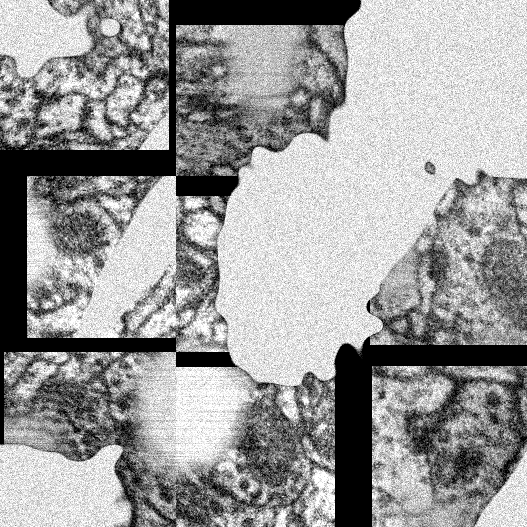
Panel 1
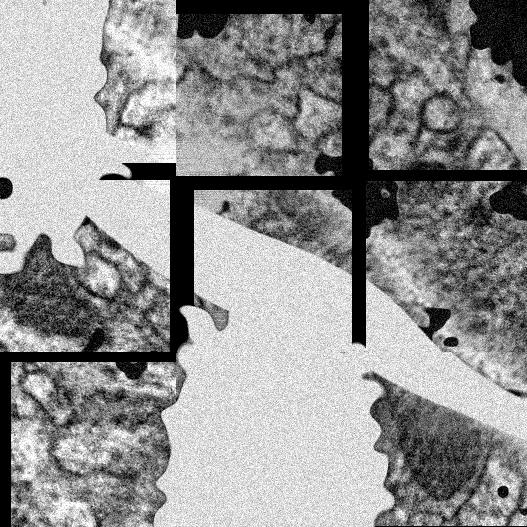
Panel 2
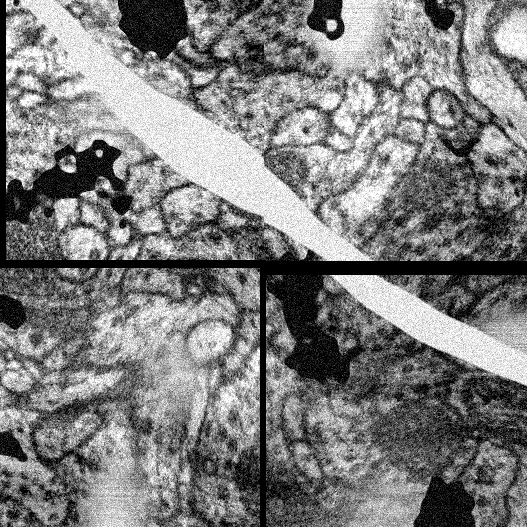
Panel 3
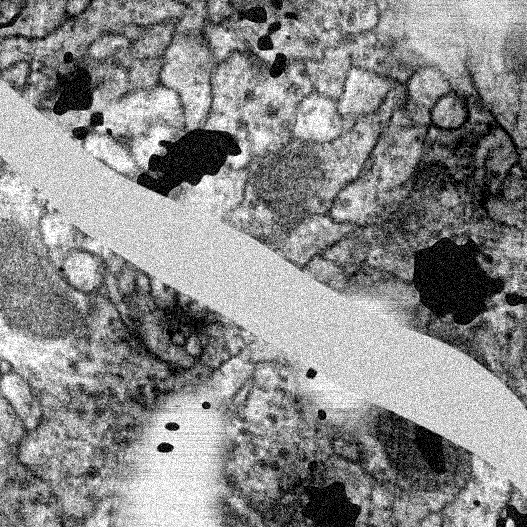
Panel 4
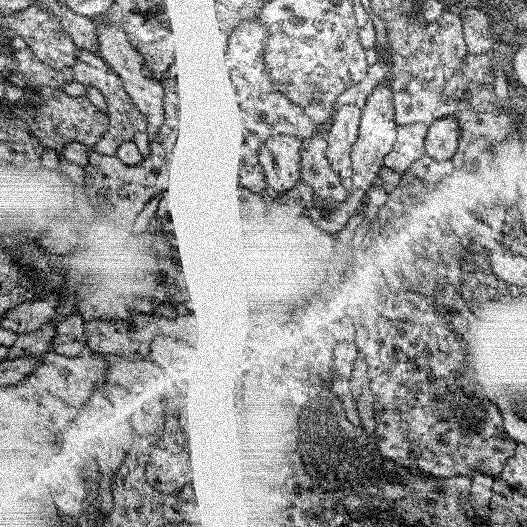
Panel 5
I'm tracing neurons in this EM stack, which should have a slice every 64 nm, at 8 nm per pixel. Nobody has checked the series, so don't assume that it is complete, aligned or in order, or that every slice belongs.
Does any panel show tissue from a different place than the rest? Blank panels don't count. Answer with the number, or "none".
none

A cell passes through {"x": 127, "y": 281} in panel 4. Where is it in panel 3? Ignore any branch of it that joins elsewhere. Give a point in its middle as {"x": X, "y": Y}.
{"x": 110, "y": 276}

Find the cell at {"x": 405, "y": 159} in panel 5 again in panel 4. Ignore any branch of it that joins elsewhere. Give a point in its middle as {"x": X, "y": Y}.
{"x": 425, "y": 88}

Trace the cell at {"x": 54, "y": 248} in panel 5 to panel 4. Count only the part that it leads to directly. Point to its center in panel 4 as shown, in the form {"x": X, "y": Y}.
{"x": 84, "y": 270}

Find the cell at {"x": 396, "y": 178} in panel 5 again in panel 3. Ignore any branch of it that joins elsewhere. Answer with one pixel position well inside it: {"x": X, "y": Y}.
{"x": 412, "y": 129}

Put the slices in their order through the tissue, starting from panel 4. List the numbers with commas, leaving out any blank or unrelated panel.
4, 2, 3, 1, 5

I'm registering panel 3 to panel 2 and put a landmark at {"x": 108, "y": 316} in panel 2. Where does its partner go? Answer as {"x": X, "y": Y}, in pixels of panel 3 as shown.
{"x": 93, "y": 297}

